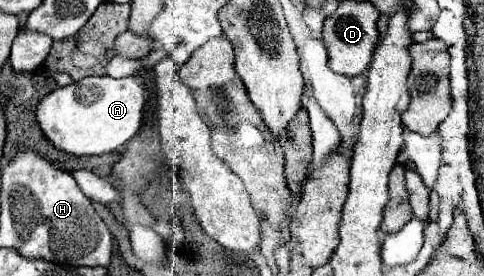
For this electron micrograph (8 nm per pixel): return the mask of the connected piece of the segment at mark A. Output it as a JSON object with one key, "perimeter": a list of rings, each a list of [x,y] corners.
{"perimeter":[[[88,76],[66,88],[56,88],[44,96],[36,108],[36,120],[44,136],[58,148],[76,156],[114,152],[132,140],[144,116],[146,88],[138,76],[110,78]]]}

